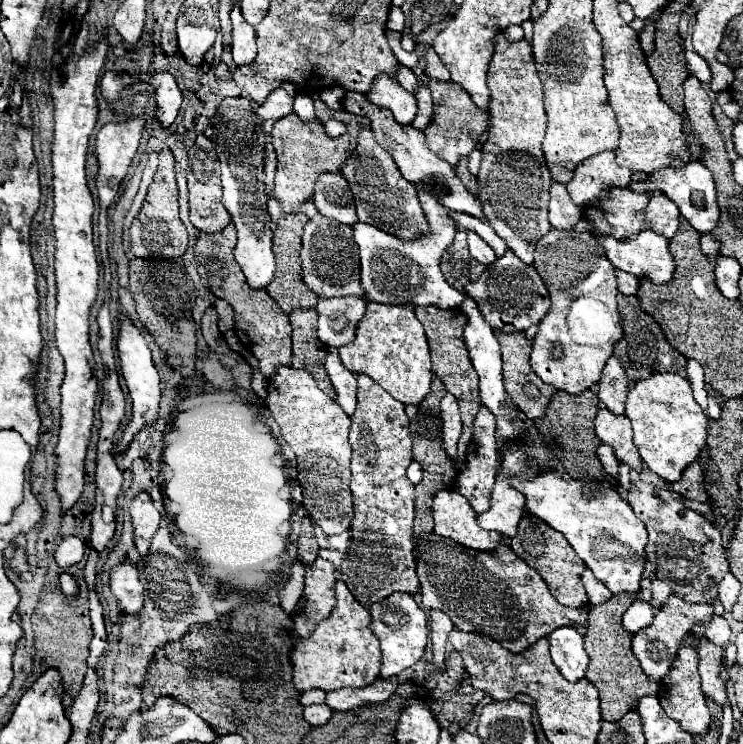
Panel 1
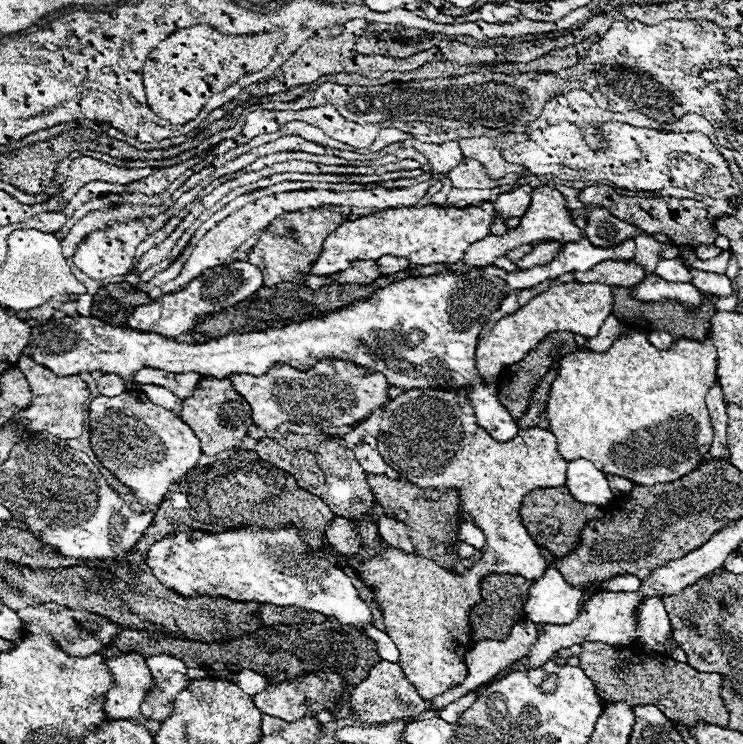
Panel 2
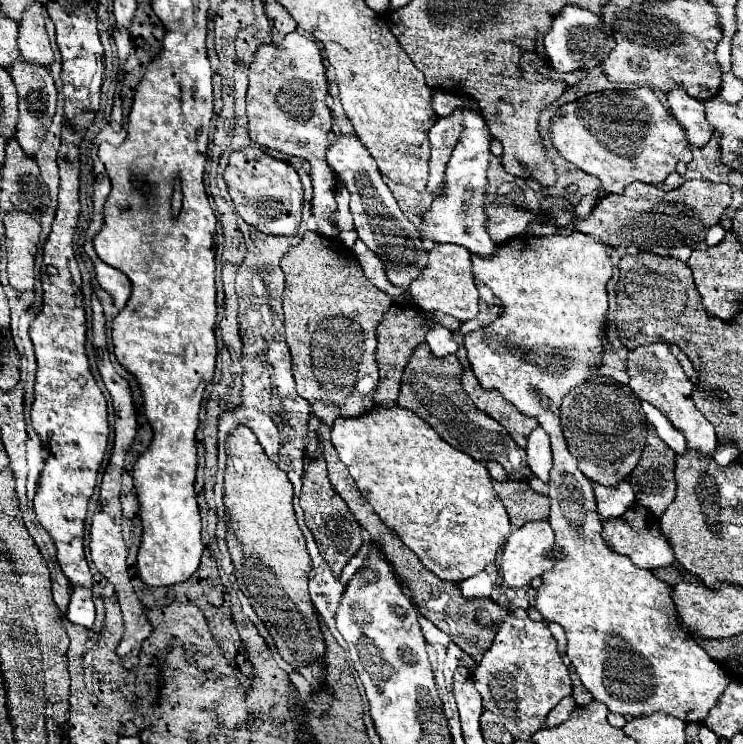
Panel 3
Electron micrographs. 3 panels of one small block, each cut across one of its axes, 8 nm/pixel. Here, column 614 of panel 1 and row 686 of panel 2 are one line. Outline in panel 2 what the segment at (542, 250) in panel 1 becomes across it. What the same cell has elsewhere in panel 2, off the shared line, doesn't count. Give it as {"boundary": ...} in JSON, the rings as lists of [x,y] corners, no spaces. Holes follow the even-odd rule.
{"boundary":[[[306,674],[306,676],[300,676],[298,680],[294,682],[282,682],[278,686],[268,686],[264,692],[256,694],[252,700],[256,704],[256,708],[260,708],[262,714],[268,714],[268,716],[276,716],[276,718],[282,718],[282,720],[298,720],[302,716],[316,716],[318,710],[332,710],[336,708],[336,702],[338,698],[342,696],[344,692],[344,680],[340,680],[338,674]],[[304,700],[310,700],[312,702],[312,708],[304,708],[302,702]]]}

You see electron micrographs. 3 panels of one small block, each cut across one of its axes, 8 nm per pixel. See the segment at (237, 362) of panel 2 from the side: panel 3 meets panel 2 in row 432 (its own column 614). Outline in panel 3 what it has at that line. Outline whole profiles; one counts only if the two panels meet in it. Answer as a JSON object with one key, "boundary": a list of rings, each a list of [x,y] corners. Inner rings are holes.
{"boundary":[[[626,480],[620,482],[616,488],[606,488],[606,486],[592,482],[592,490],[594,490],[594,496],[596,496],[600,520],[618,518],[636,502],[632,486]]]}

